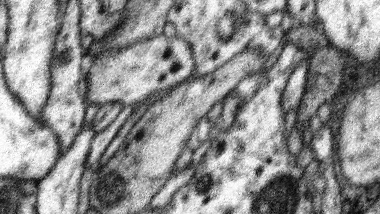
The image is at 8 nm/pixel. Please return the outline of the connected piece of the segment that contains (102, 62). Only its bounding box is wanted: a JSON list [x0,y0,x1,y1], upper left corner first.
[85,33,194,105]

